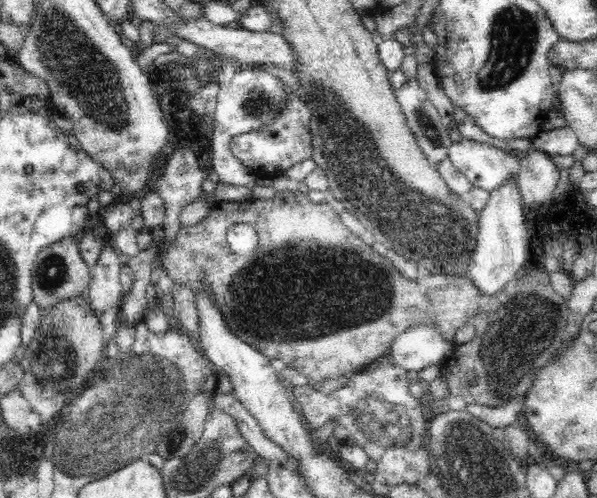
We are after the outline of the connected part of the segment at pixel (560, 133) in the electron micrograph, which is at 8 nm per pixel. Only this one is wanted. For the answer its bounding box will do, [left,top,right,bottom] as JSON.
[530,126,579,155]

